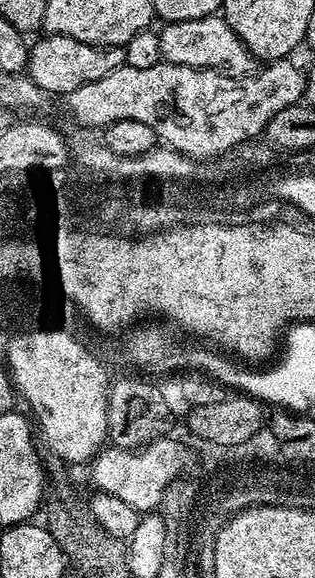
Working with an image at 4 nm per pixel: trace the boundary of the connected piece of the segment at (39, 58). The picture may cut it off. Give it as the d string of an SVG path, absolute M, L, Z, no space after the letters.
M46 35L38 44L30 47L28 78L47 96L70 95L74 89L100 81L108 73L125 64L125 53L121 47L93 47L67 35Z

